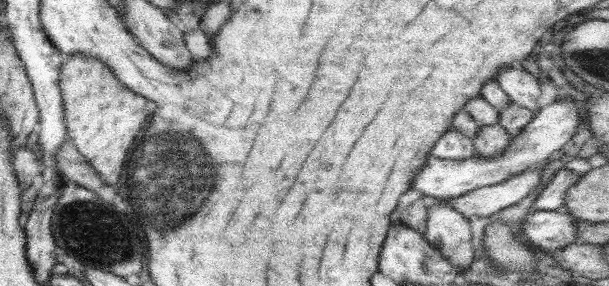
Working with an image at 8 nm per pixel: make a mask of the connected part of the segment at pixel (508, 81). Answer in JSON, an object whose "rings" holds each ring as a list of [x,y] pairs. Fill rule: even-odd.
{"rings":[[[516,65],[504,66],[498,71],[495,82],[510,102],[536,113],[535,101],[539,95],[539,84],[530,73],[522,71]]]}

